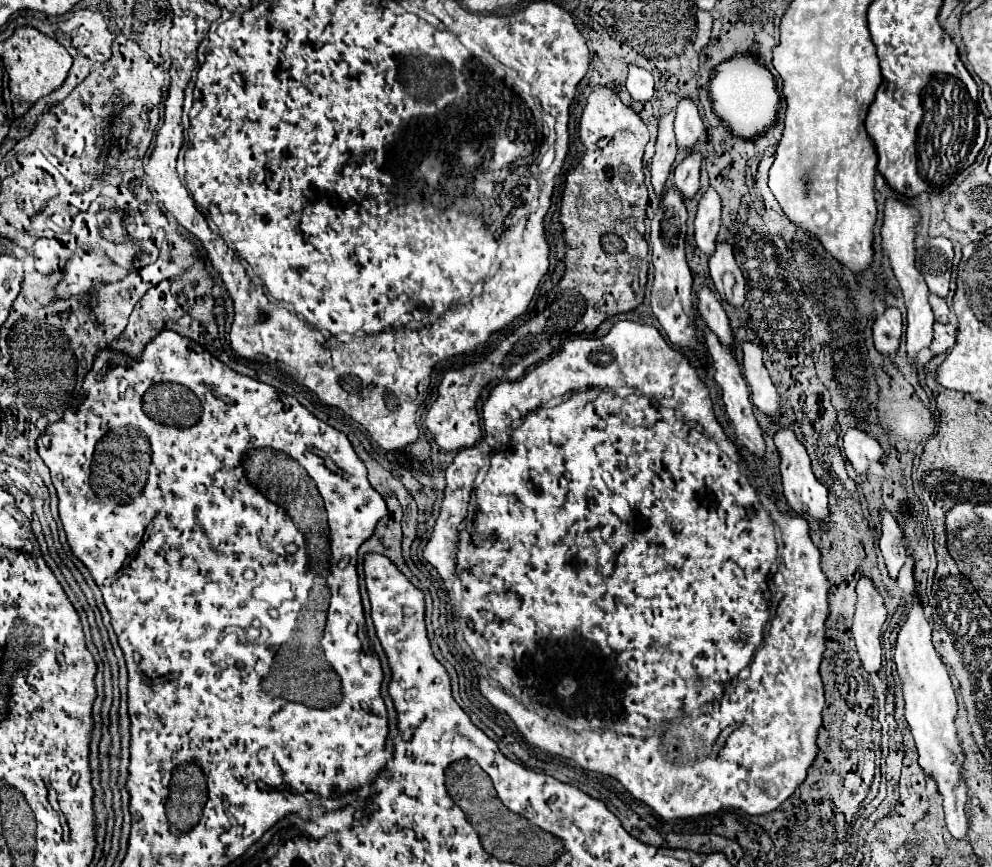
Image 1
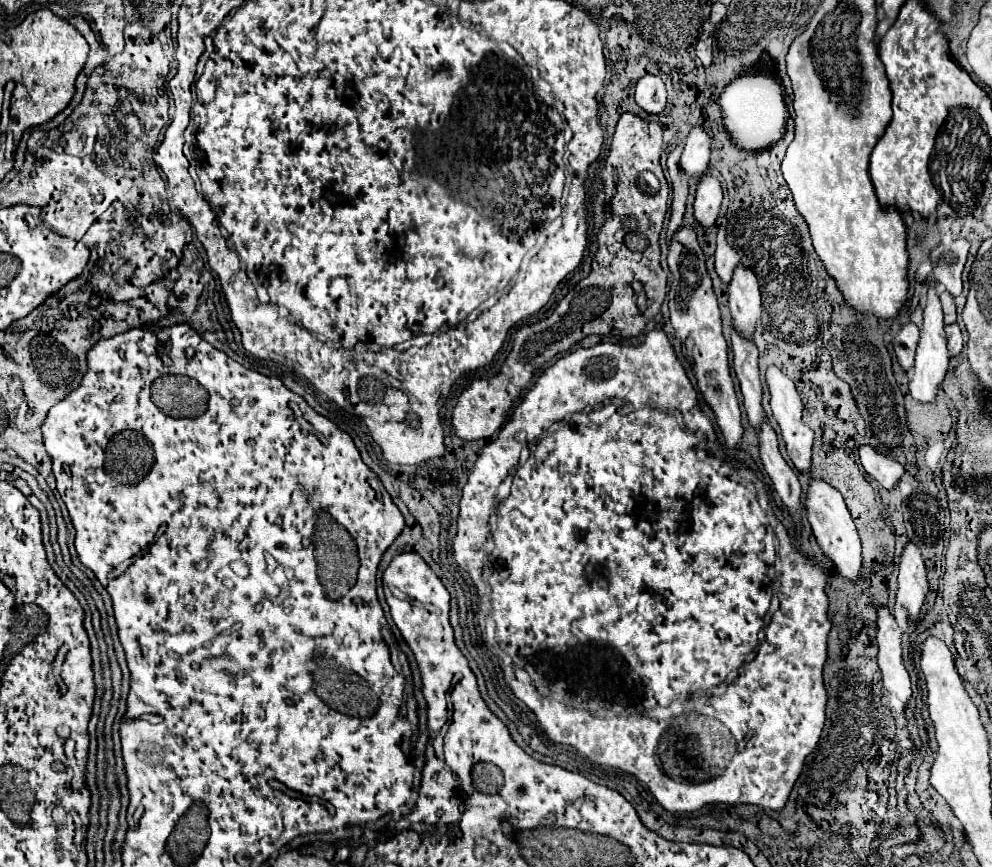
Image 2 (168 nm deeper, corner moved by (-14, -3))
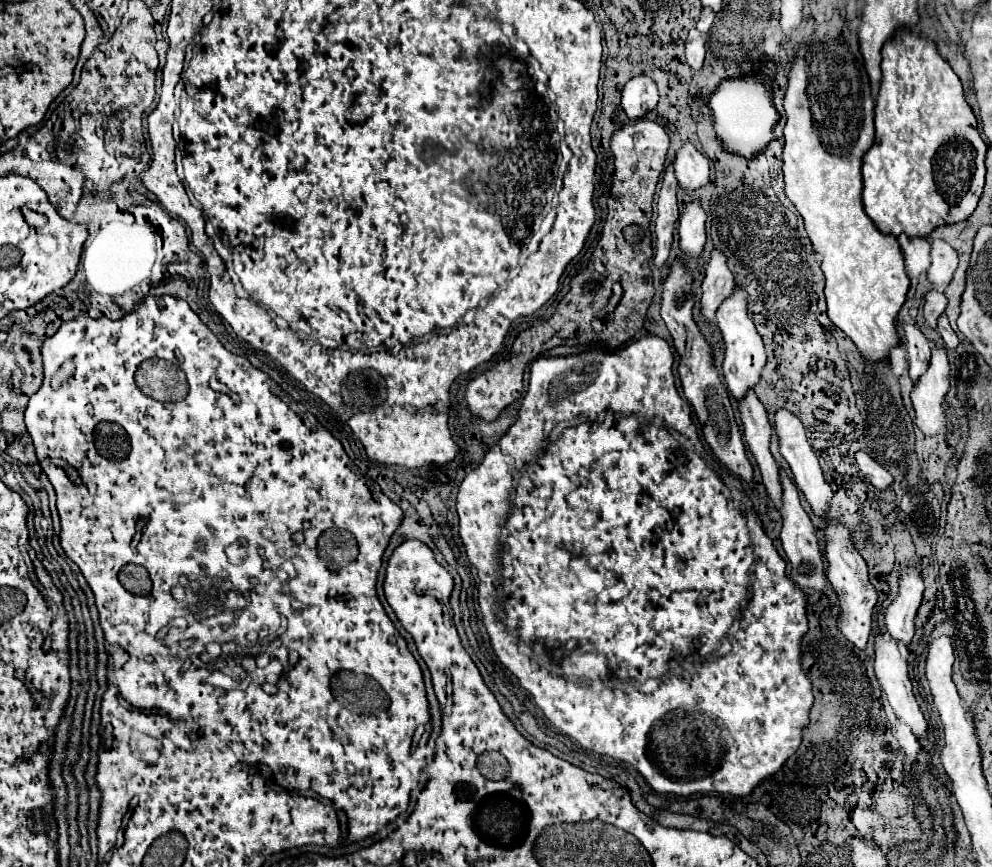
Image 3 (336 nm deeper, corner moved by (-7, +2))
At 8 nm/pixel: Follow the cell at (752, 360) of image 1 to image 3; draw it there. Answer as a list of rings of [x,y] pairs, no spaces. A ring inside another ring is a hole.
[[[777,409],[775,413],[775,433],[779,437],[779,451],[783,455],[783,459],[789,463],[791,471],[793,471],[793,481],[797,485],[797,489],[805,495],[805,499],[811,503],[813,507],[813,513],[817,517],[825,517],[827,515],[827,505],[829,505],[829,499],[833,495],[829,483],[823,479],[823,473],[821,473],[821,467],[819,467],[819,461],[805,437],[805,427],[803,423],[799,421],[799,417],[795,417],[791,411],[787,409]]]

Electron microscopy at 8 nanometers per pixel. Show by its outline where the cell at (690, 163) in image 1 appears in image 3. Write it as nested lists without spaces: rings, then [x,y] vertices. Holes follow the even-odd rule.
[[[691,199],[679,219],[679,239],[683,257],[697,257],[705,245],[705,211],[699,199]]]

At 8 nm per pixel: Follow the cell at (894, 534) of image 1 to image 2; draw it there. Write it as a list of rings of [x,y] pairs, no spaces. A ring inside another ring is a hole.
[[[910,542],[900,558],[900,574],[898,574],[898,592],[896,592],[896,604],[900,604],[910,620],[916,620],[926,594],[930,592],[928,580],[926,580],[926,568],[924,560],[920,556],[920,550]]]

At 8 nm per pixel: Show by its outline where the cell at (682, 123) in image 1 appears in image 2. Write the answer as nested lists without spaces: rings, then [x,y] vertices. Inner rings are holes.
[[[694,126],[692,132],[688,134],[680,166],[688,176],[694,176],[694,178],[700,178],[708,172],[708,168],[710,168],[710,136],[702,126]]]

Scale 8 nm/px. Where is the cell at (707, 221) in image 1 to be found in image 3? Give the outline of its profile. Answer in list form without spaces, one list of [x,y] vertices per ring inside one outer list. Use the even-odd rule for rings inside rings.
[[[713,249],[707,271],[705,271],[705,279],[703,279],[703,295],[701,295],[701,311],[703,315],[715,323],[715,311],[721,305],[721,301],[725,297],[729,297],[735,289],[735,279],[731,269],[727,267],[725,255],[719,249]]]

